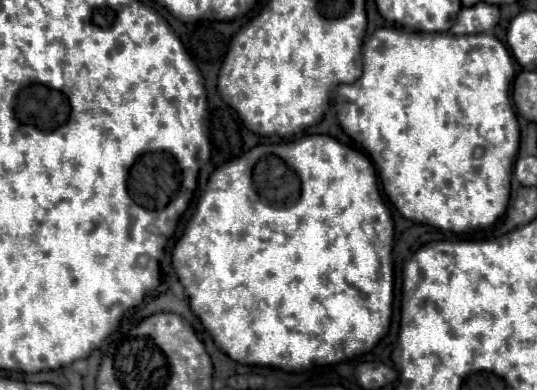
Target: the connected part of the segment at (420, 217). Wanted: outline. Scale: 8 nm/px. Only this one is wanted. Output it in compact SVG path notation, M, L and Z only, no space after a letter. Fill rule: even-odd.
M384 26L364 42L362 54L360 80L338 86L334 108L344 132L372 156L390 202L404 218L440 230L468 232L492 226L506 212L520 142L518 120L510 102L514 66L506 46L492 34L454 36Z

